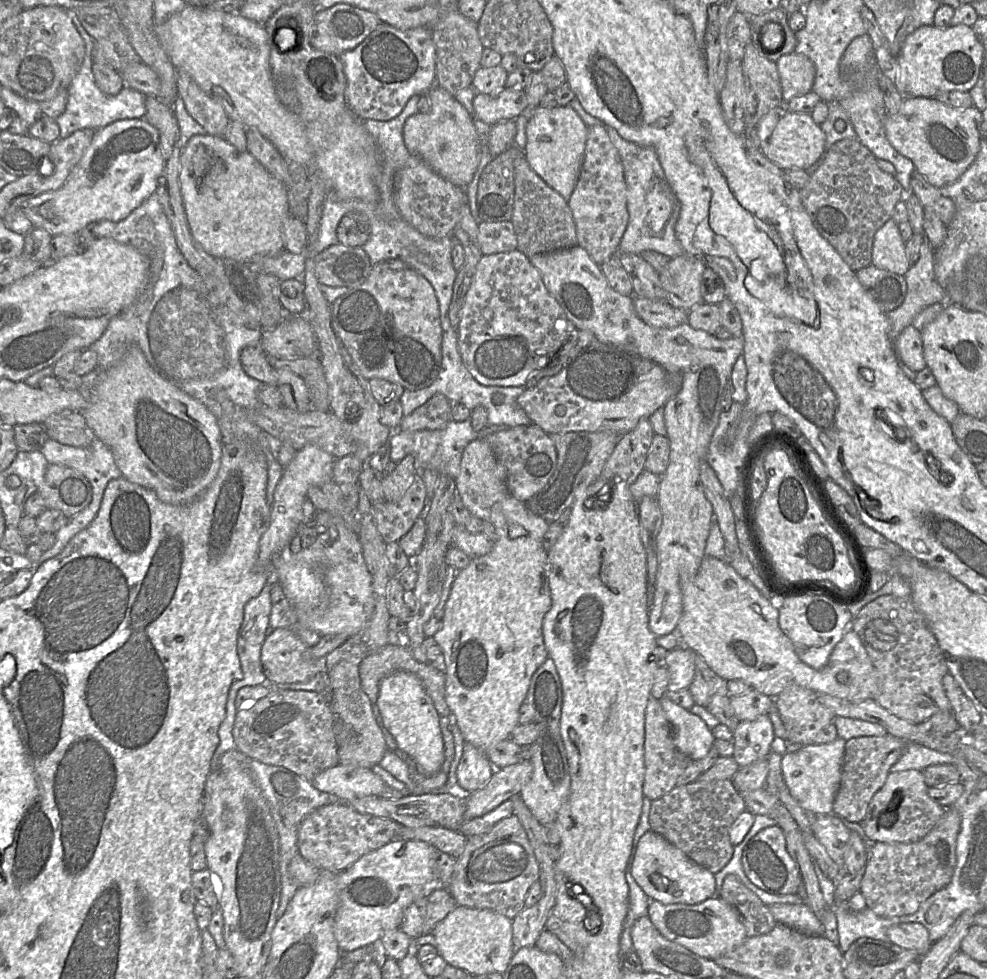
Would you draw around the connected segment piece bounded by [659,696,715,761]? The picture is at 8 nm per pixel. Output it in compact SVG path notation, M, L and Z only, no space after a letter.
M667 696L659 700L671 724L676 748L692 761L704 758L715 739L711 729L699 716L674 704Z

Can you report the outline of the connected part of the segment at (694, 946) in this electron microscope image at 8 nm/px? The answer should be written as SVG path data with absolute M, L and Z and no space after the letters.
M711 897L696 905L663 904L653 900L648 916L665 938L710 960L716 960L733 951L748 938L745 925L719 897Z

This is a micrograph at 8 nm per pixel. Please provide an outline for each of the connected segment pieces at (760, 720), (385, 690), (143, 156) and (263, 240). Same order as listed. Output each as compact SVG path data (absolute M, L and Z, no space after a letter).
M769 714L760 715L752 721L740 721L733 735L733 757L740 767L764 759L772 751L774 738Z
M407 672L387 676L380 684L377 706L386 729L398 747L415 760L419 772L425 776L436 774L445 761L440 716L420 679Z
M123 119L96 130L91 144L72 168L61 187L30 198L22 206L33 228L42 228L52 236L77 233L90 223L118 222L138 208L157 189L163 171L163 156L158 130L145 119Z
M194 135L181 150L179 180L191 233L209 255L249 263L285 249L283 224L290 215L287 189L248 151L239 151L220 136Z

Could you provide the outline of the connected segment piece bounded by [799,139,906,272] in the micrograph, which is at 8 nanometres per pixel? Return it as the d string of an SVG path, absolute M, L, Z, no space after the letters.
M842 139L834 143L829 149L827 156L823 163L818 167L818 169L810 175L808 183L799 190L800 197L804 208L811 217L815 227L818 229L820 234L832 245L832 247L838 252L846 264L854 271L858 271L872 263L872 245L876 232L890 219L896 204L903 200L906 194L903 190L902 185L897 181L897 179L883 172L876 163L876 157L871 153L871 151L865 147L858 139Z

